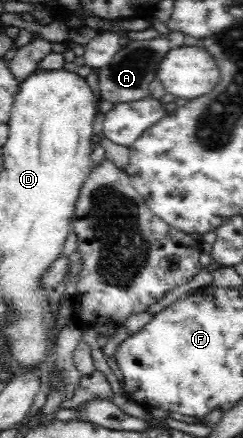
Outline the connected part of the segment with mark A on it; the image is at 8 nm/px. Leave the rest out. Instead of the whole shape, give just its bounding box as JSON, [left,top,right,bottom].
[99,32,171,103]

